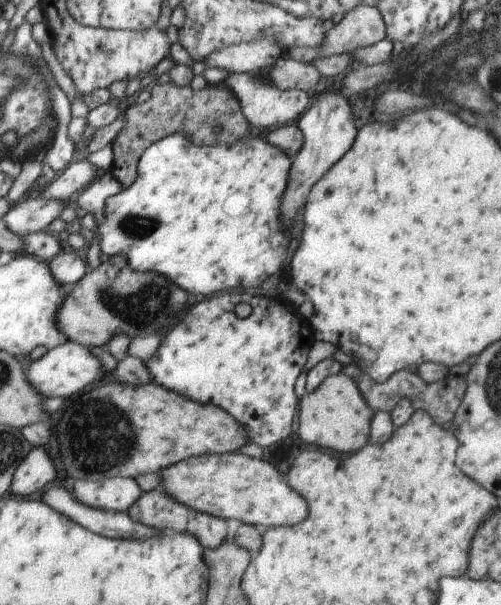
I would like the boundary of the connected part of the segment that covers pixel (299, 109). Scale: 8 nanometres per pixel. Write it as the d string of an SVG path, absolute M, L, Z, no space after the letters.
M257 72L231 75L225 79L226 85L238 97L245 119L257 129L270 129L277 125L291 123L299 115L306 111L312 102L312 94L299 90L275 89L269 83L263 83L263 77L259 77Z

